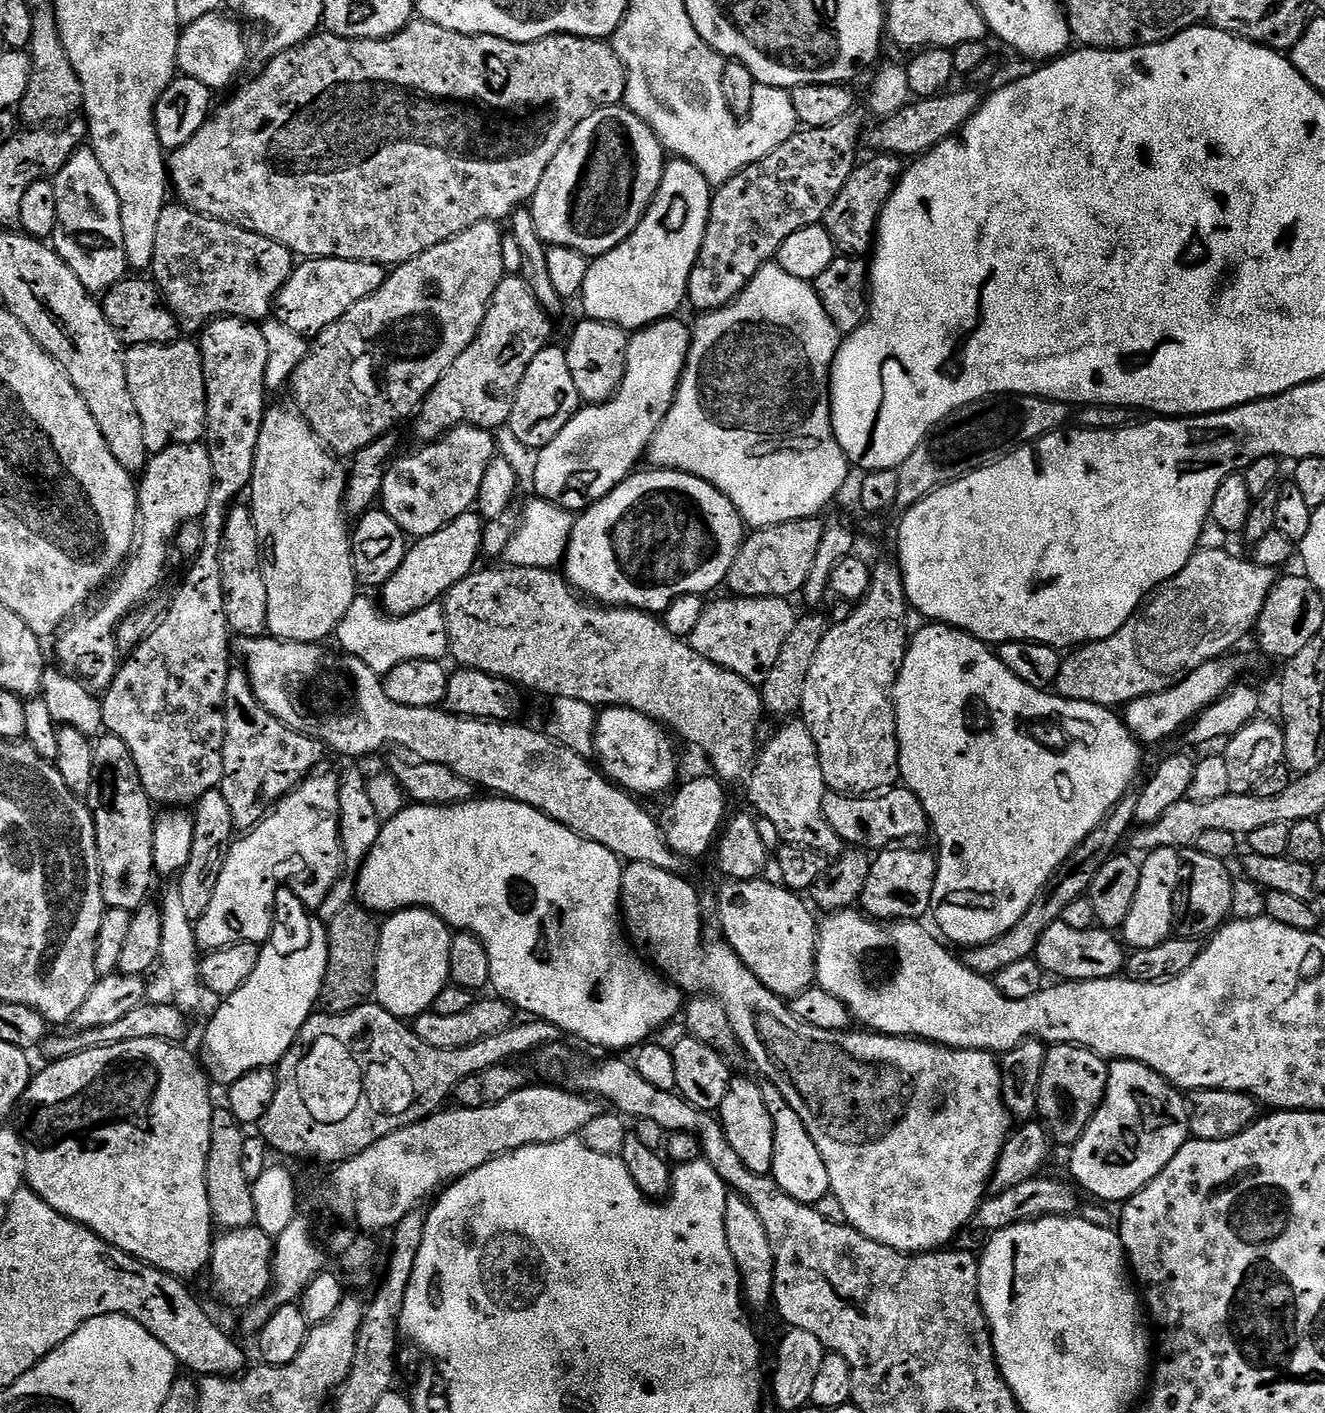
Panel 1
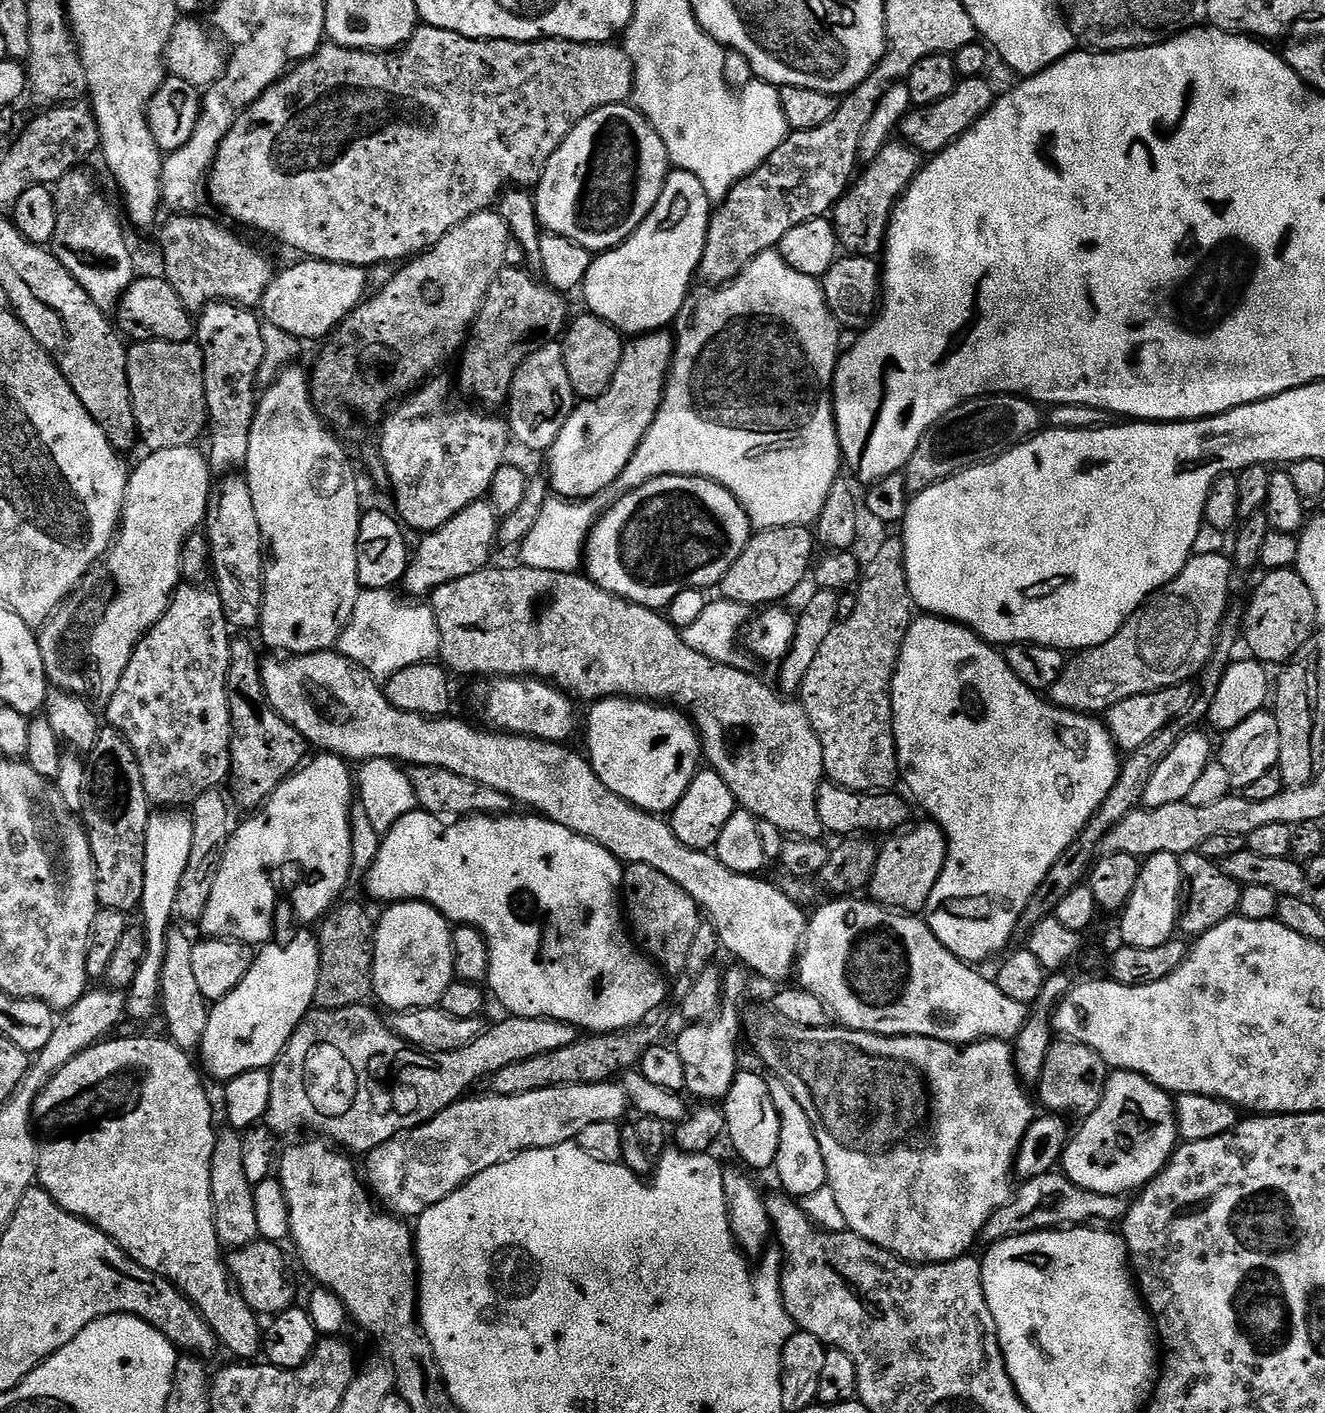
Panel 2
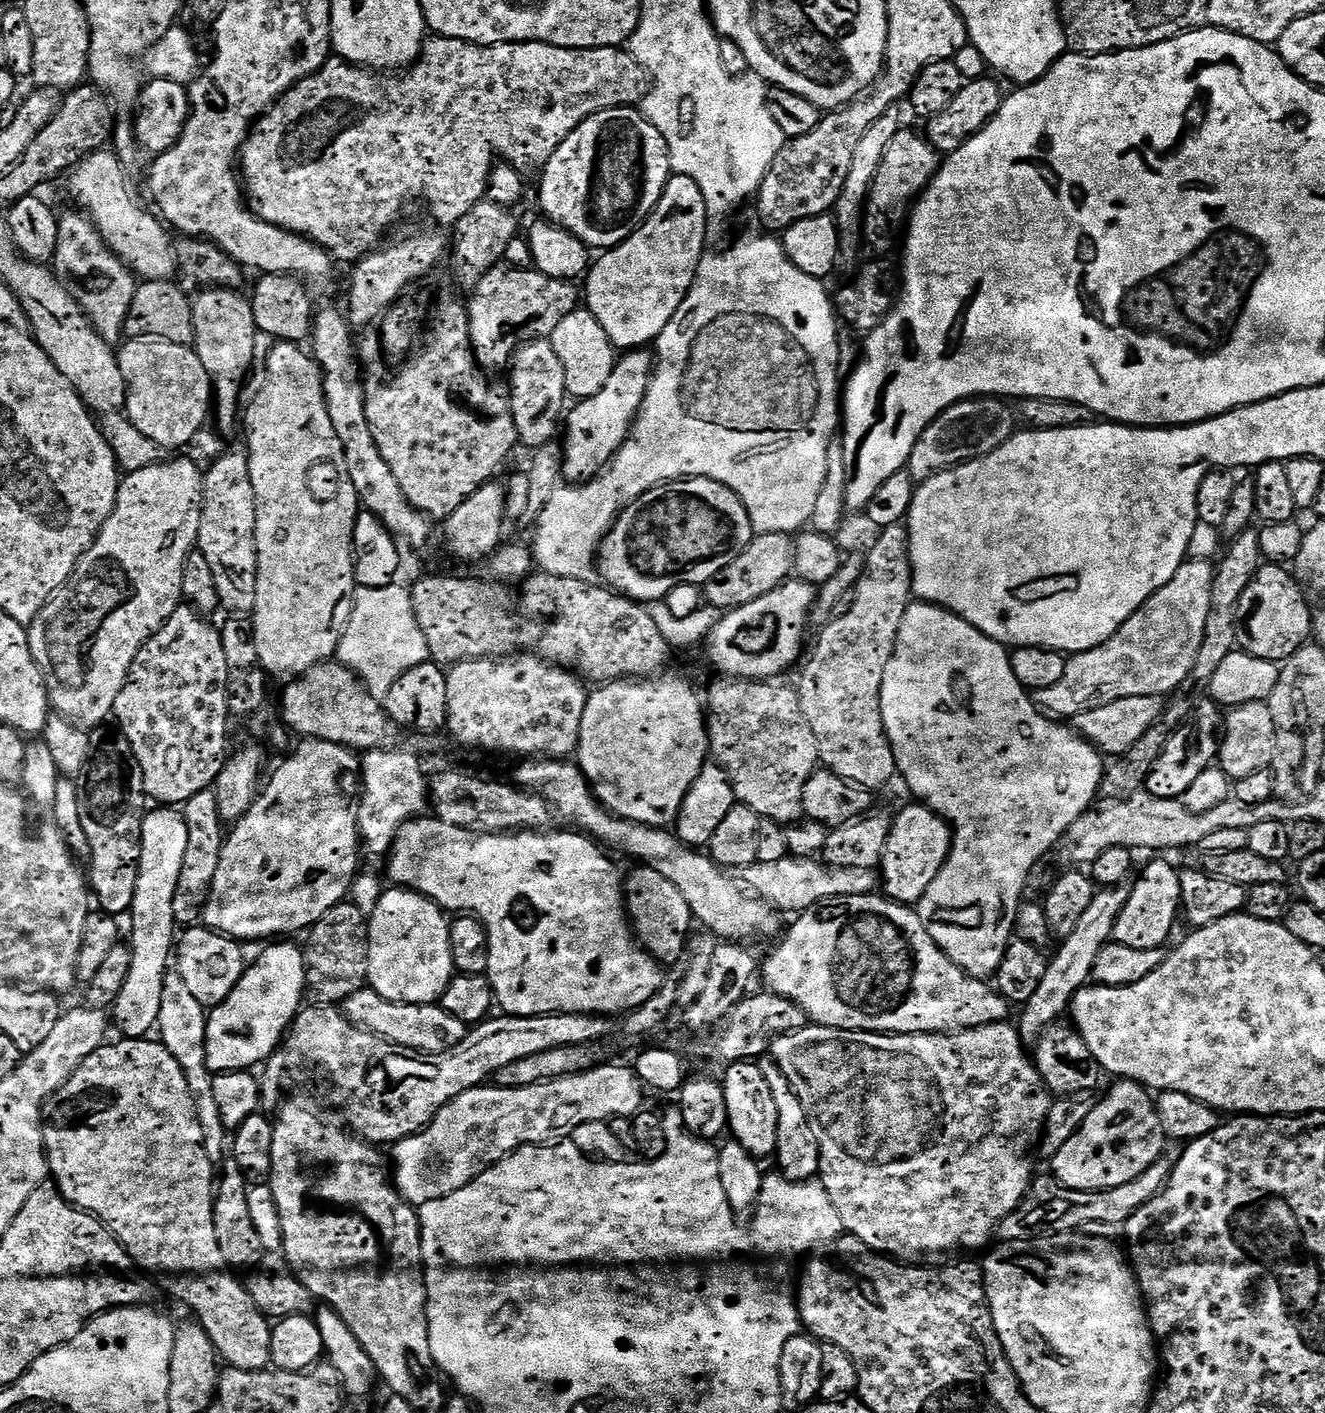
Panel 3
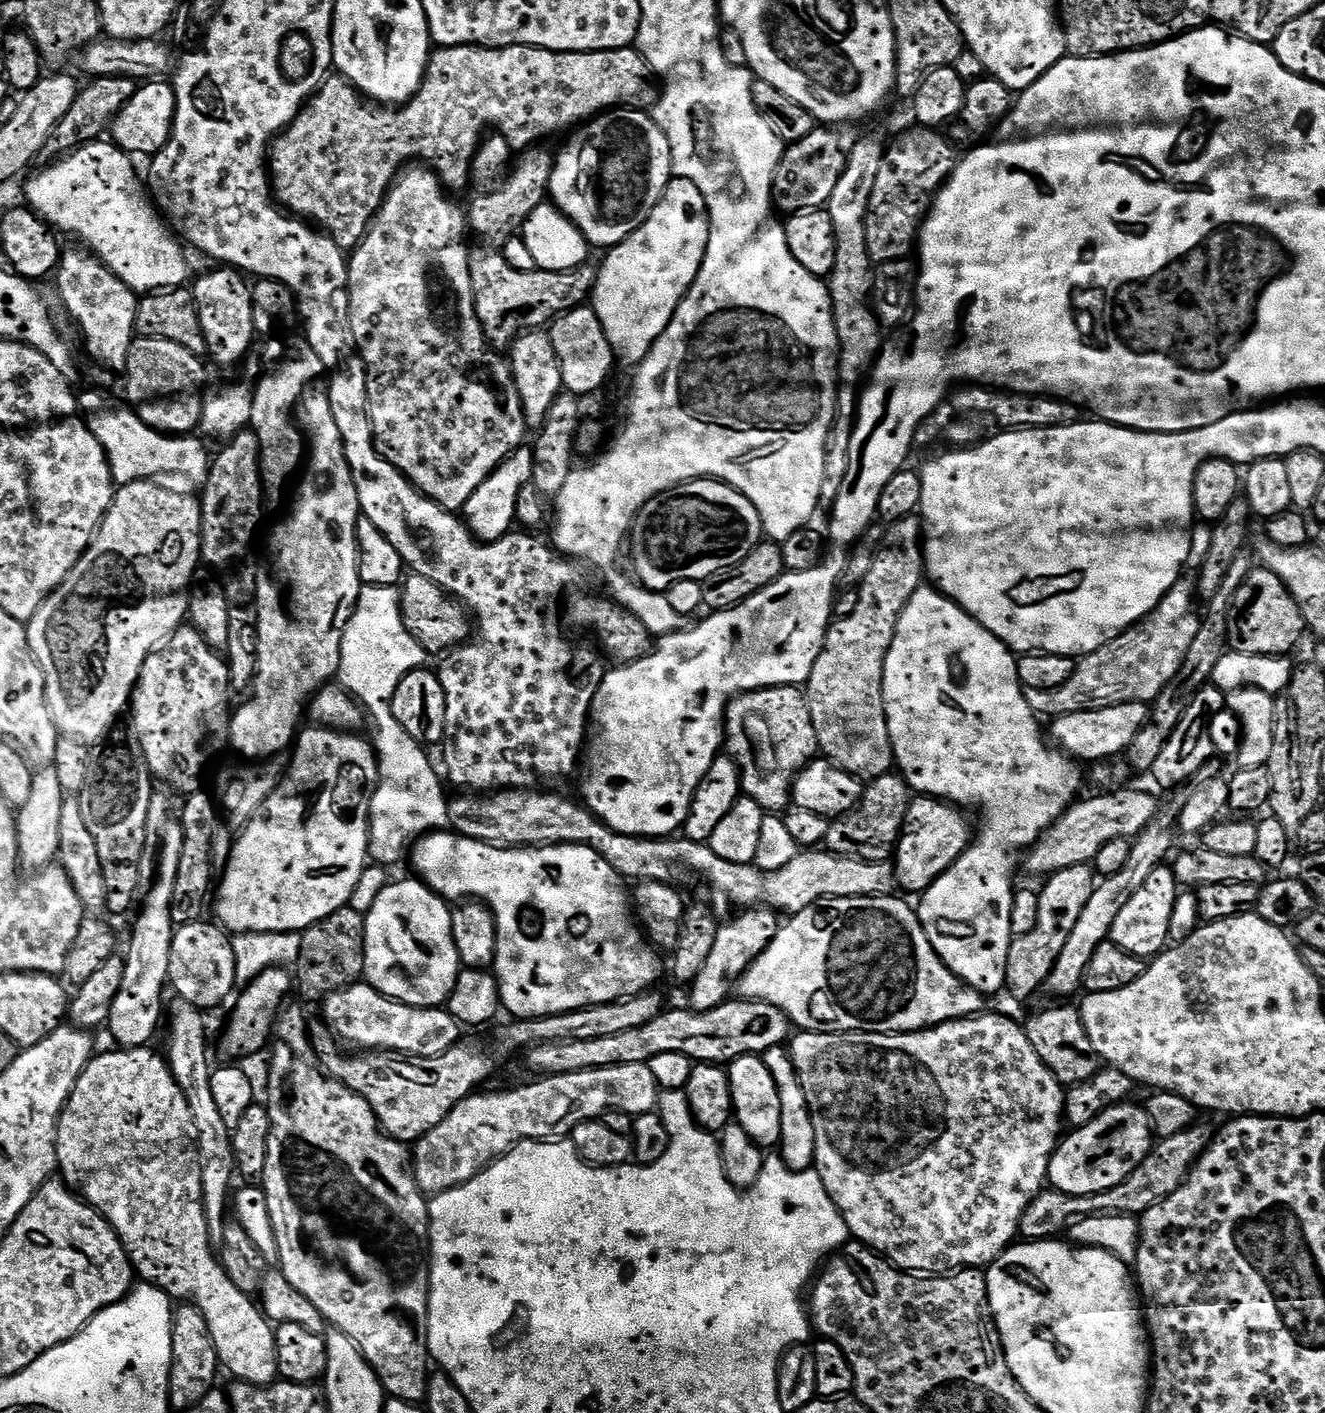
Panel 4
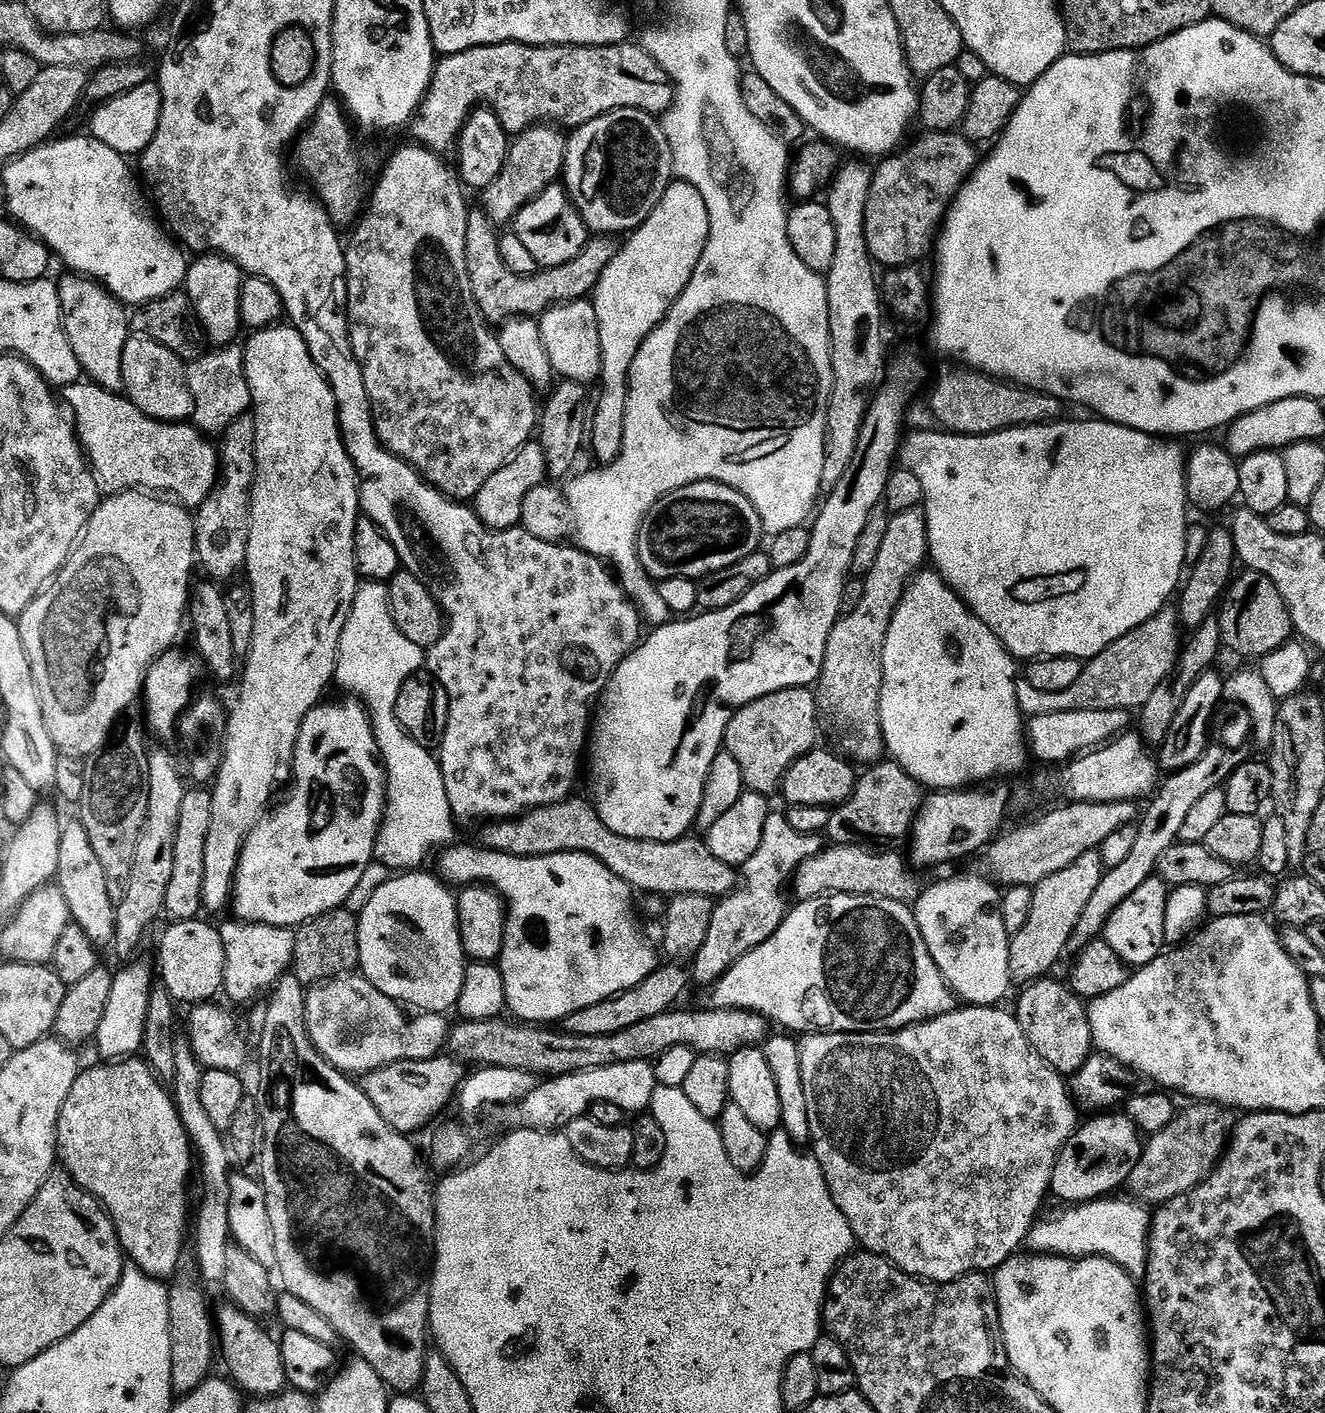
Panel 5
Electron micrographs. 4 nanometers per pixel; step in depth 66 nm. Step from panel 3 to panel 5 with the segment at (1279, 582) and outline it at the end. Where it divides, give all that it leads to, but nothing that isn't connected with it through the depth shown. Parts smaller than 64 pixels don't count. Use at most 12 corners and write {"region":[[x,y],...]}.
{"region":[[1237,575],[1218,605],[1220,643],[1270,656],[1293,639],[1270,578]]}

